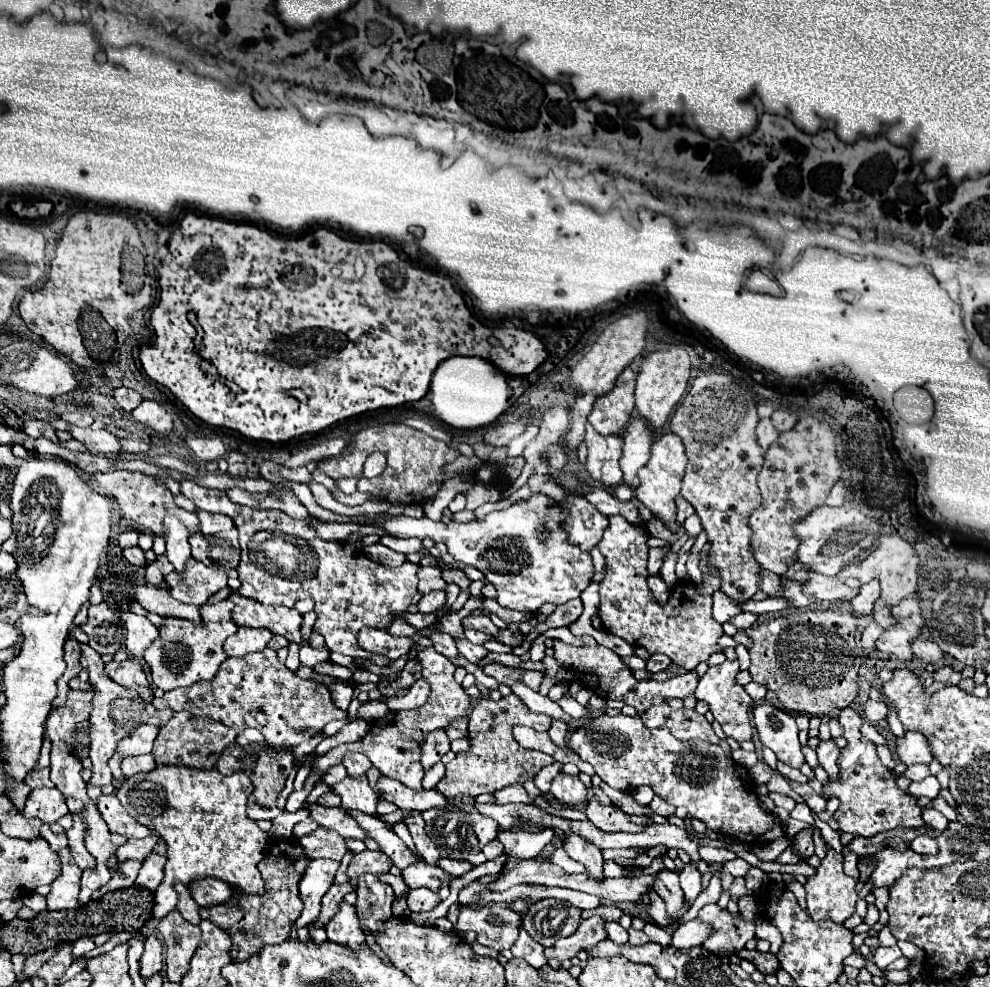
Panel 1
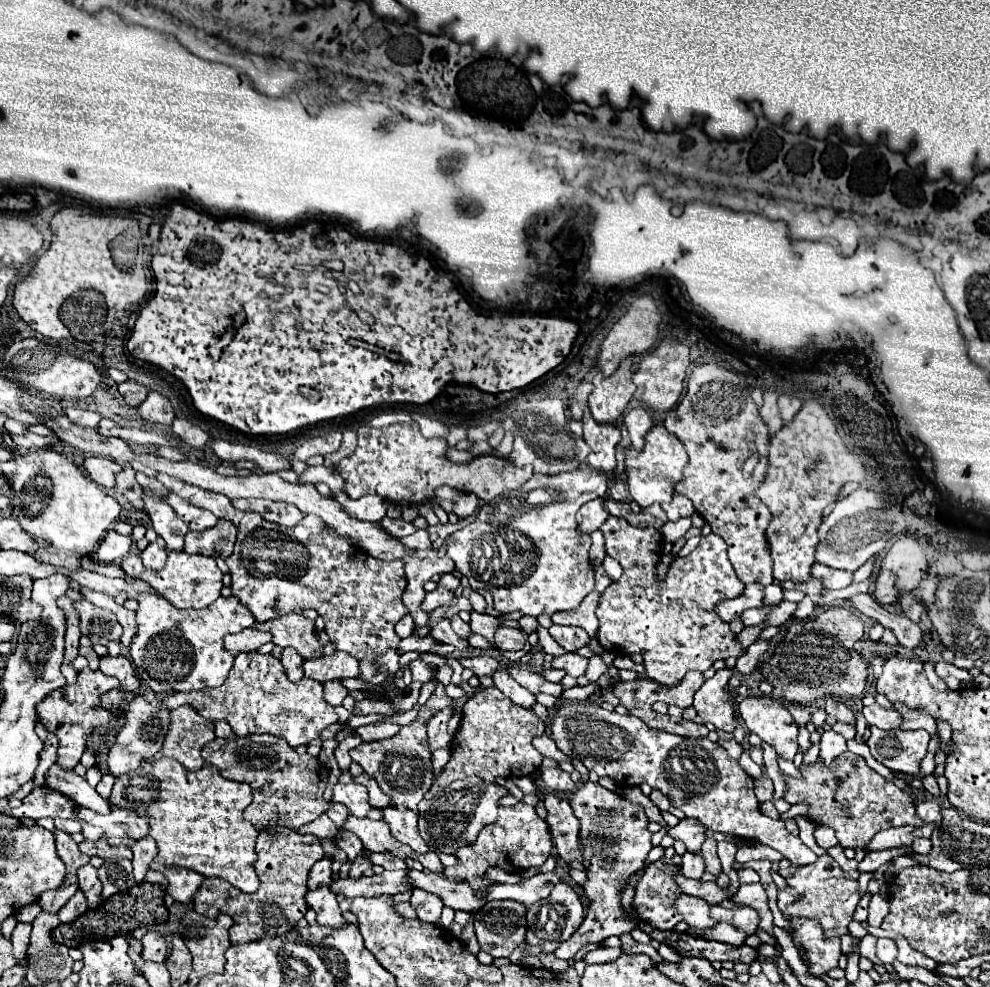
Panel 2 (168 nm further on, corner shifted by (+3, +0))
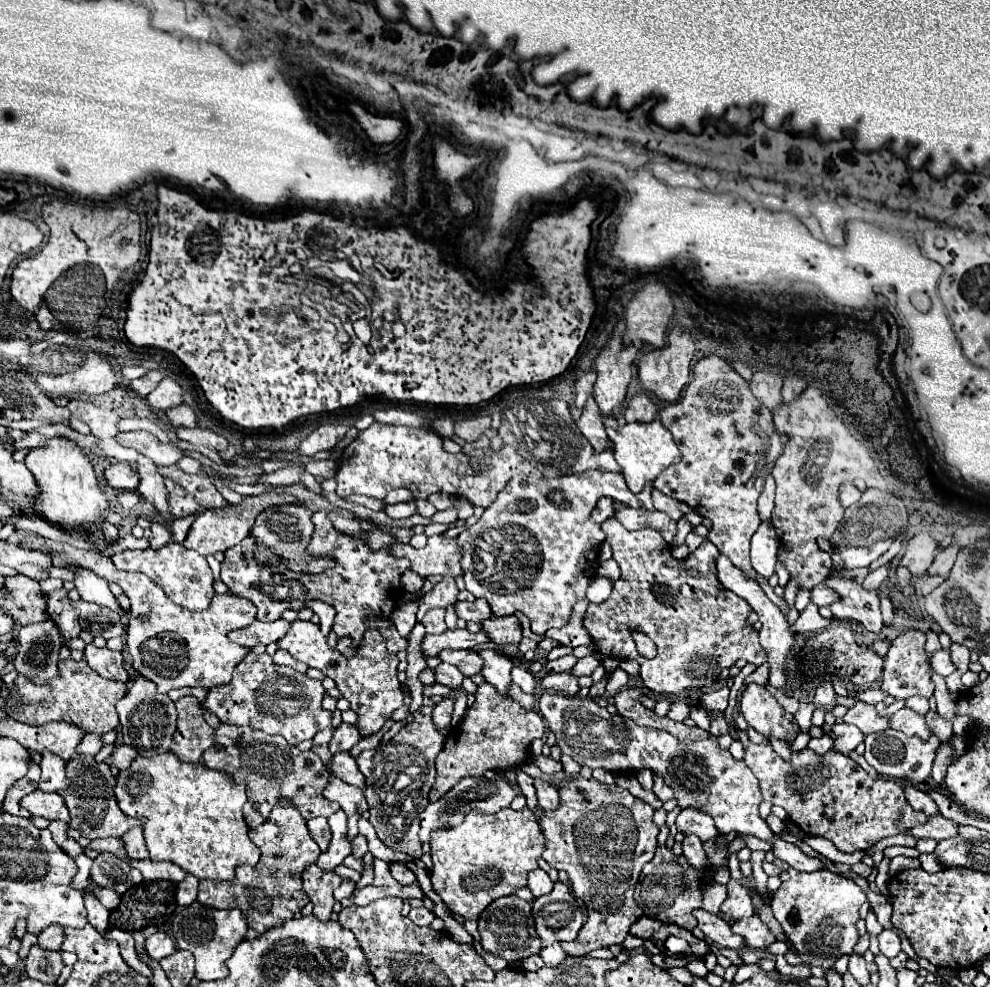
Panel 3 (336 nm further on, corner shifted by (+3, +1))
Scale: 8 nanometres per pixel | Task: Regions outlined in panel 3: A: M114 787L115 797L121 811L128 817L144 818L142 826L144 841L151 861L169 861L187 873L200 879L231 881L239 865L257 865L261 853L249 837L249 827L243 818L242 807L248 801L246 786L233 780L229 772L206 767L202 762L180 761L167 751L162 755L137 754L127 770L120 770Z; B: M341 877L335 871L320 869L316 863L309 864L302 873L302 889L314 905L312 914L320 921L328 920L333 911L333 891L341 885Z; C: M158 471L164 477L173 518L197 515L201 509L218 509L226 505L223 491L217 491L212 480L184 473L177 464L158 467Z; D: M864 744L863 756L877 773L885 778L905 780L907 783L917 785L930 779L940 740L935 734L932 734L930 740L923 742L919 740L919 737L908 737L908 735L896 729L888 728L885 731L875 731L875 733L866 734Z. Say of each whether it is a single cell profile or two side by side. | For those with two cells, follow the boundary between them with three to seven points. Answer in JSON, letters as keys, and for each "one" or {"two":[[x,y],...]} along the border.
{"A":"one","B":"one","C":{"two":[[164,478],[170,478],[182,486],[201,508]]},"D":"one"}

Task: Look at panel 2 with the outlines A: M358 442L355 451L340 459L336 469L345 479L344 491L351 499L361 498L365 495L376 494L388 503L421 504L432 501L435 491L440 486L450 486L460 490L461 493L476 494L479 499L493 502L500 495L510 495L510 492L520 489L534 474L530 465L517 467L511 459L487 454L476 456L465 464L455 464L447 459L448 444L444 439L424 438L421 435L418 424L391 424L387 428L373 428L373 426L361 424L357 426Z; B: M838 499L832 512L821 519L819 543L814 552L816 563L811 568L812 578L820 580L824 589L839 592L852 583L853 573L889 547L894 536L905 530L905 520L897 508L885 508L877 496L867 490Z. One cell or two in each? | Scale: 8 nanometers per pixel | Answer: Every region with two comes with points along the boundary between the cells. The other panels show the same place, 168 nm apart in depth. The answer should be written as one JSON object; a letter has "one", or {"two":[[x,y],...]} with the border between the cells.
{"A":"one","B":{"two":[[816,563],[823,563],[852,573]]}}

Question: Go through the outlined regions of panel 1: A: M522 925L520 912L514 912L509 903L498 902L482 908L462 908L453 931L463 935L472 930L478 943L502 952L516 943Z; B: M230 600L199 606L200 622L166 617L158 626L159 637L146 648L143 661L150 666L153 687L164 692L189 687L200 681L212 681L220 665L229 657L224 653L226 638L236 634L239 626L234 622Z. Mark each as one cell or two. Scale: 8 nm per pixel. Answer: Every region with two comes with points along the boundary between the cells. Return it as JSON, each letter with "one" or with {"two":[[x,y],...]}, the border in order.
{"A":"one","B":"one"}

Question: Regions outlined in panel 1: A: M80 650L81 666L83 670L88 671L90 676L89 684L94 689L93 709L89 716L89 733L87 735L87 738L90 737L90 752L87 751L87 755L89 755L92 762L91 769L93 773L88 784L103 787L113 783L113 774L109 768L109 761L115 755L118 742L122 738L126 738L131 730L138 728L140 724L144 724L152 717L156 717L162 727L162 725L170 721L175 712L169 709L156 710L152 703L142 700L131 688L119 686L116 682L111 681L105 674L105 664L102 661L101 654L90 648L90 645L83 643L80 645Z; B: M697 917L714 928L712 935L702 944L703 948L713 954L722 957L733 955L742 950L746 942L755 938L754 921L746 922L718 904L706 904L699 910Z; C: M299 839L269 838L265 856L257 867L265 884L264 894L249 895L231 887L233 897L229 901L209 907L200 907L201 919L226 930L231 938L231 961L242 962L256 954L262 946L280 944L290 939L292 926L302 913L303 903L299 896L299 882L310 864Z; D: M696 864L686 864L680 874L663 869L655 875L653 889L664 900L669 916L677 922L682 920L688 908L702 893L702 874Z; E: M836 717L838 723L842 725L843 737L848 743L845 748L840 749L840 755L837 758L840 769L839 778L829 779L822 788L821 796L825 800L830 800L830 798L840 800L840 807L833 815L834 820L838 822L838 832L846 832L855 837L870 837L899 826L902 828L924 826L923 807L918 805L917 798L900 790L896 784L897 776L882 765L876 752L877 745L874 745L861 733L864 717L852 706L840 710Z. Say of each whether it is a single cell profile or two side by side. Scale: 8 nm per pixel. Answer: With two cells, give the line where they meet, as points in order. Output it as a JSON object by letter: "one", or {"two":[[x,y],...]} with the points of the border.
{"A":"one","B":"one","C":"one","D":{"two":[[679,874],[679,886],[682,889],[685,901],[690,905]]},"E":"one"}

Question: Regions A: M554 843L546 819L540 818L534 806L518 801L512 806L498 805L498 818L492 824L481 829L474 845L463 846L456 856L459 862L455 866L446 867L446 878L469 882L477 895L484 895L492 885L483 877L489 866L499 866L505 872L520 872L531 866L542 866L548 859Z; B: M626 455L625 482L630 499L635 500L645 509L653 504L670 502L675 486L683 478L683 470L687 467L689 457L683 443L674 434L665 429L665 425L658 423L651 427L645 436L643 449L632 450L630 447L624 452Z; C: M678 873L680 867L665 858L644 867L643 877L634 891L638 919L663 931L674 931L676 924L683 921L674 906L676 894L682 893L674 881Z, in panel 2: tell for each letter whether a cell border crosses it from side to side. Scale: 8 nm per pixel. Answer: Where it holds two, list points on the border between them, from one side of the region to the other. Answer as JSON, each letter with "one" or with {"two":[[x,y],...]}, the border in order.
{"A":"one","B":"one","C":"one"}

